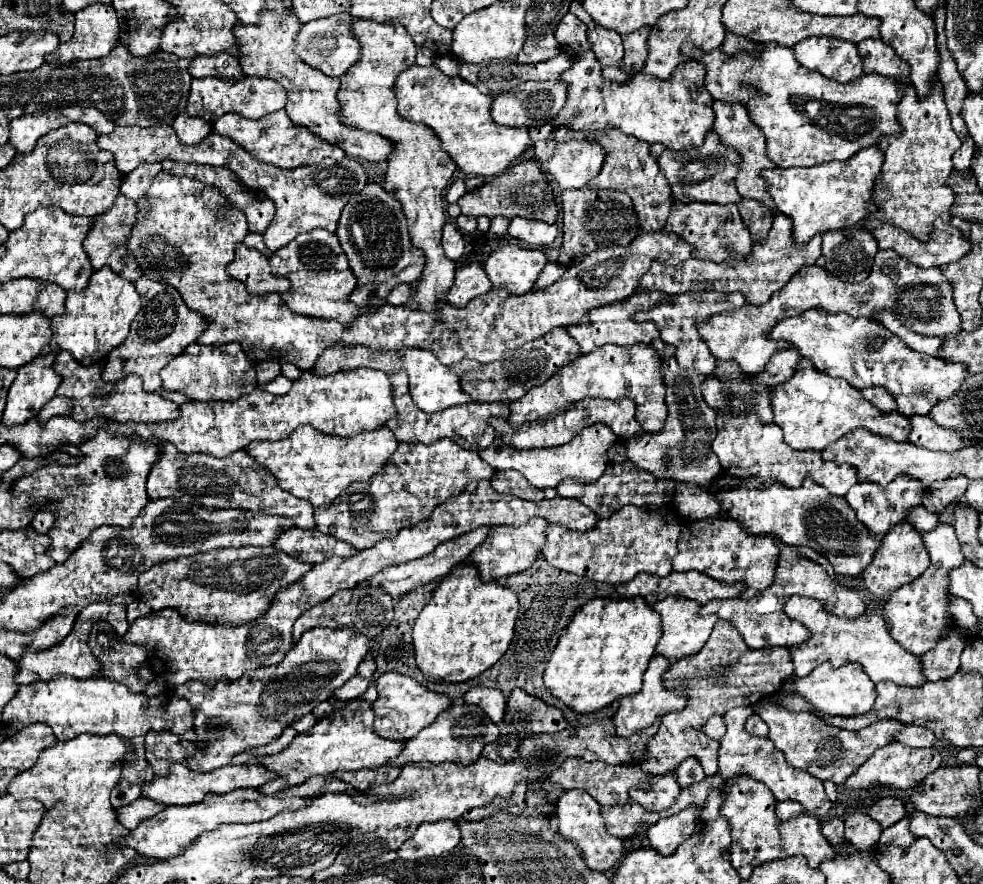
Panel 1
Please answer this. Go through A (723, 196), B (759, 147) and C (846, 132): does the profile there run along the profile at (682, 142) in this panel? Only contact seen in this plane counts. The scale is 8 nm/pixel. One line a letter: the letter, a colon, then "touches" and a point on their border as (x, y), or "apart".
A: touches (689, 147)
B: touches (714, 114)
C: touches (704, 76)

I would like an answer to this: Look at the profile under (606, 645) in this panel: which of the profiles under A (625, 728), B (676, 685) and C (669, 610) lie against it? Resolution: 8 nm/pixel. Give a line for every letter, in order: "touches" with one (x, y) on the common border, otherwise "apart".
A: touches (642, 680)
B: apart
C: touches (660, 625)

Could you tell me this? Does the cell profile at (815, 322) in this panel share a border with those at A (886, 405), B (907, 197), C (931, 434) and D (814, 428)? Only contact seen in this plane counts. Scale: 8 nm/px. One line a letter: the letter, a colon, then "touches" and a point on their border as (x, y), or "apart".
A: touches (885, 390)
B: apart
C: touches (918, 414)
D: touches (829, 374)

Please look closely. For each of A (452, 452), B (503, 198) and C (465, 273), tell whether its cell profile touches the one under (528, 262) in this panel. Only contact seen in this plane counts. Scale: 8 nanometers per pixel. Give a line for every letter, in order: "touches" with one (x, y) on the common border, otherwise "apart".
A: apart
B: apart
C: touches (487, 276)

